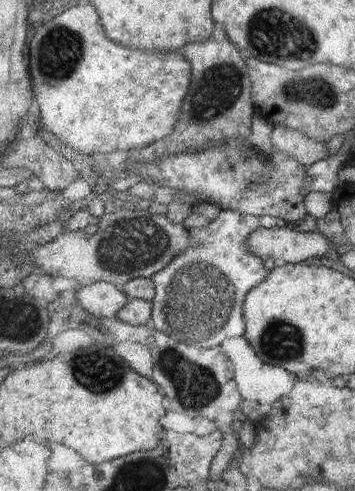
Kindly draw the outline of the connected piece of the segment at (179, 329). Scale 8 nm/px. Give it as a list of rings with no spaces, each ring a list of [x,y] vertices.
[[[223,208],[208,226],[189,230],[191,247],[151,277],[156,289],[151,325],[156,330],[203,348],[243,336],[246,295],[270,275],[263,259],[248,248],[248,237],[262,228],[259,217]]]

